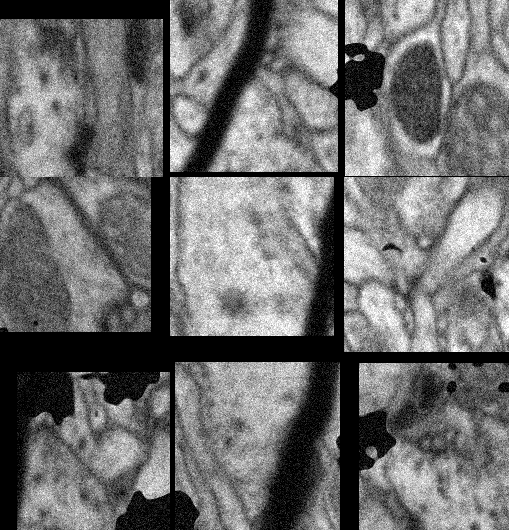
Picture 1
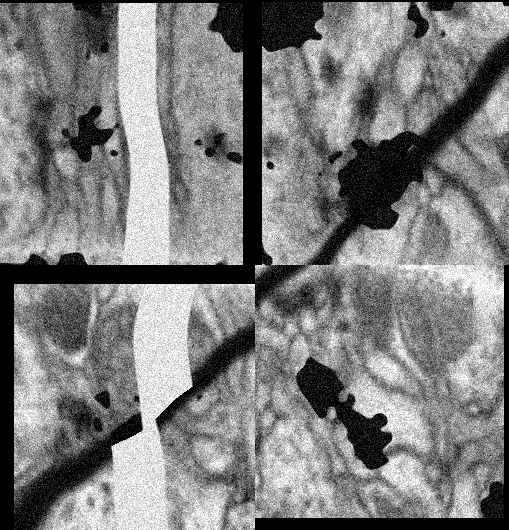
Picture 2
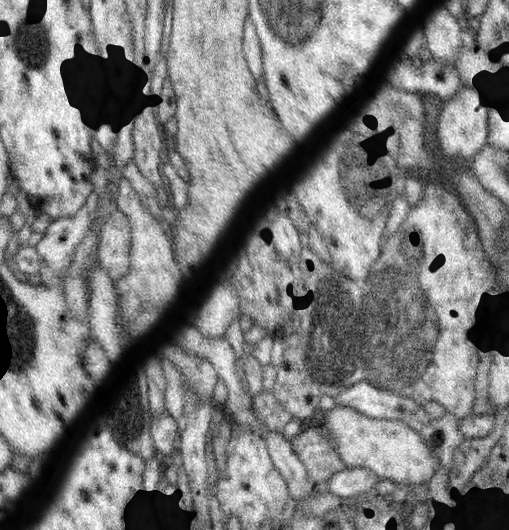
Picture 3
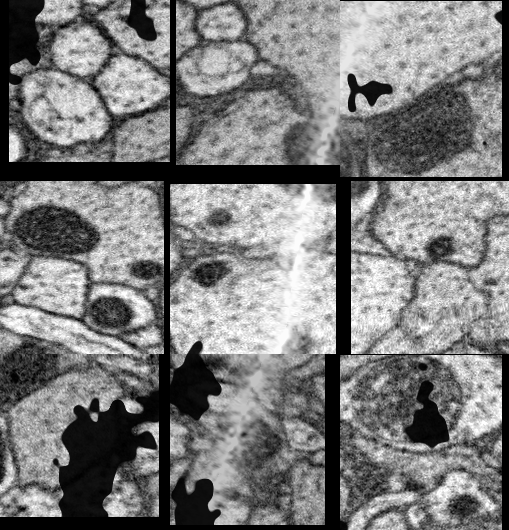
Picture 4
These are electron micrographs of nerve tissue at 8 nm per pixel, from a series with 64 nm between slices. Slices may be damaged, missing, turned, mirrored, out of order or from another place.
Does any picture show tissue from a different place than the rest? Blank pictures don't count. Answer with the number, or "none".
4

